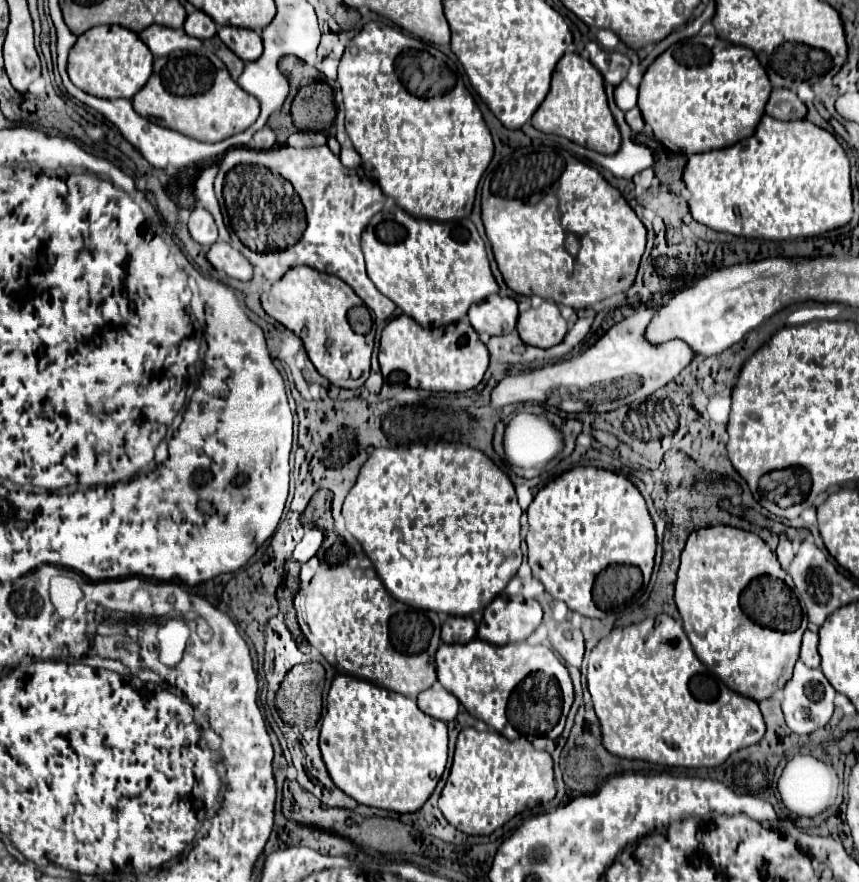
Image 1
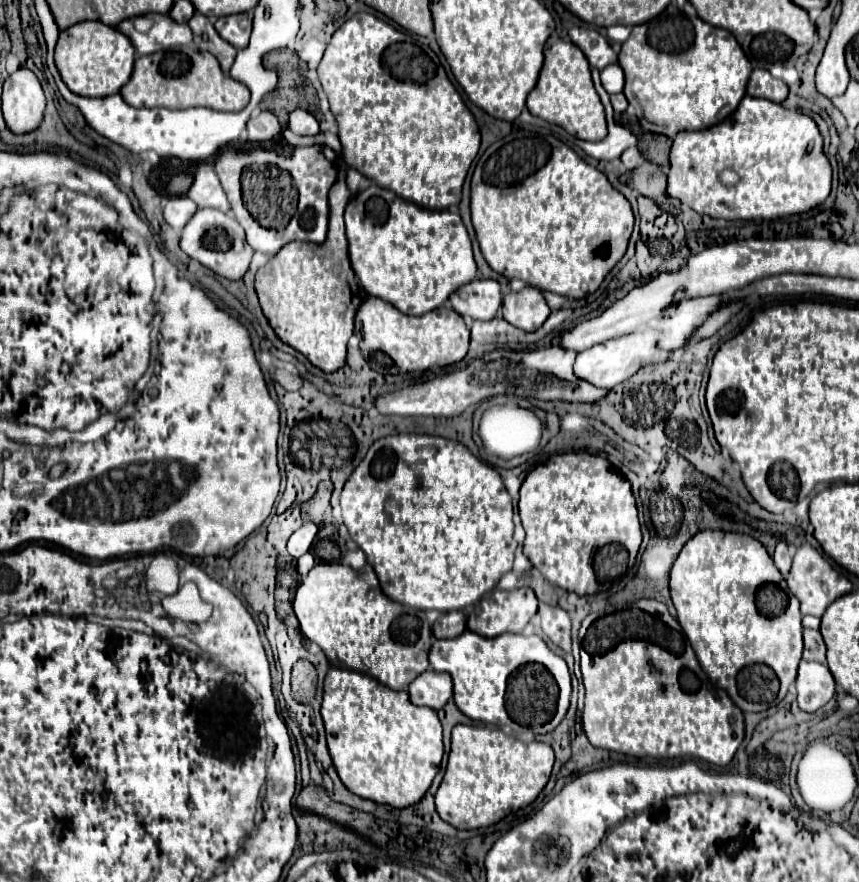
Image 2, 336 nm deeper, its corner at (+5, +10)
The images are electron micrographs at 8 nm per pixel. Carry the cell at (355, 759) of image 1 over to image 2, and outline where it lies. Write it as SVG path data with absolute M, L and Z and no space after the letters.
M331 667L323 683L321 715L325 721L327 745L333 765L351 793L363 799L371 799L375 803L403 809L415 805L431 787L431 781L437 775L443 757L441 723L433 709L413 705L405 691L401 693L389 691L387 687L383 687L379 681L375 681L365 673Z

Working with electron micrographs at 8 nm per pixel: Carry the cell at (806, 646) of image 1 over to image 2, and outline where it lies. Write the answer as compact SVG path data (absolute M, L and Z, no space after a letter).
M803 629L803 639L805 639L803 659L825 663L825 643L823 643L821 633L813 629Z

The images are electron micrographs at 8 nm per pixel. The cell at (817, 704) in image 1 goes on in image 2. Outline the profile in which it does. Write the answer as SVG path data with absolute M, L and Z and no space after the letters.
M799 663L797 675L797 701L803 711L817 711L835 695L835 681L827 665L821 663Z

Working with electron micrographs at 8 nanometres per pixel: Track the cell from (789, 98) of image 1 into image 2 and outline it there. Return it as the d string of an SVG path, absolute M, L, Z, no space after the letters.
M755 69L747 81L747 95L783 103L787 99L787 85L775 79L767 69Z

